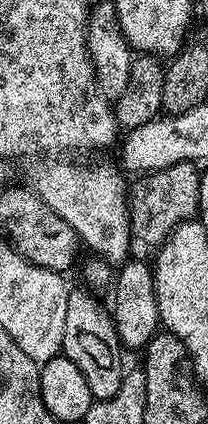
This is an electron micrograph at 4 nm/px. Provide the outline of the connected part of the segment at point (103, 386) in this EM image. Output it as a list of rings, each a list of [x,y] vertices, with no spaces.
[[[72,289],[67,295],[65,308],[65,336],[63,337],[62,357],[73,360],[81,368],[92,399],[98,400],[117,396],[121,380],[125,373],[123,366],[124,347],[115,331],[115,320],[110,313],[103,311],[103,306],[87,290]]]

